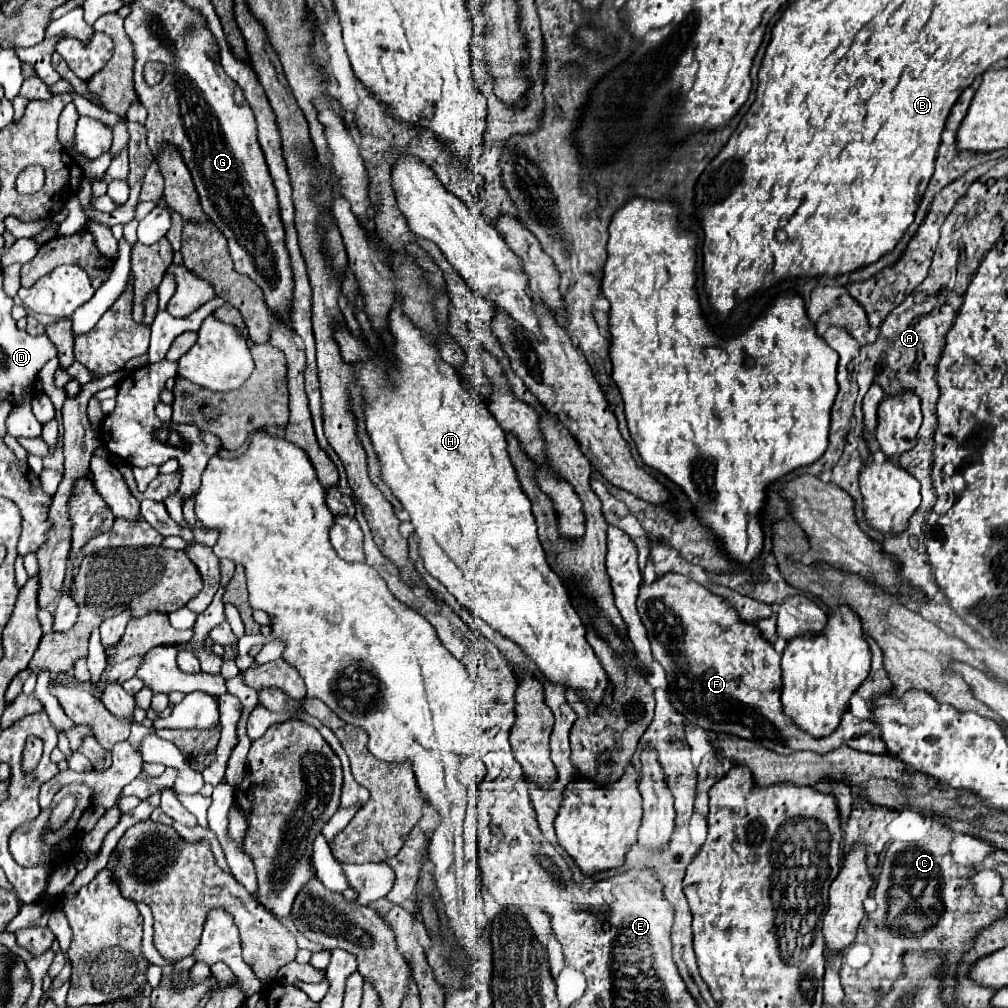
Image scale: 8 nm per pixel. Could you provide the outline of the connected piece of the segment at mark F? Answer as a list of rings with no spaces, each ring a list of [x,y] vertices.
[[[665,574],[651,586],[641,584],[641,592],[637,598],[637,610],[639,616],[647,628],[653,658],[665,668],[667,672],[667,694],[673,708],[683,714],[689,722],[723,734],[733,734],[745,740],[759,742],[763,748],[769,748],[777,754],[793,754],[801,750],[811,750],[817,754],[827,754],[841,744],[851,746],[859,752],[871,752],[871,754],[887,754],[887,746],[881,740],[881,728],[873,720],[861,720],[855,718],[849,710],[843,714],[841,724],[837,730],[823,738],[813,738],[807,732],[803,732],[789,716],[783,712],[781,702],[781,668],[779,660],[781,654],[775,652],[773,644],[765,640],[757,626],[743,622],[737,616],[737,610],[723,598],[707,590],[705,586],[697,584],[695,580],[683,576],[683,574]]]

